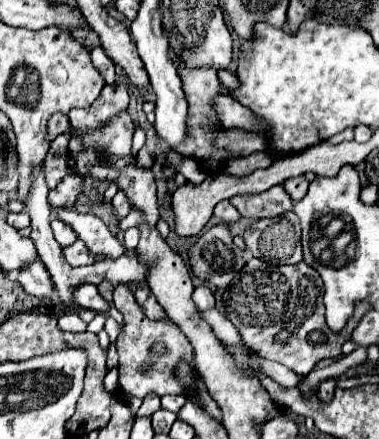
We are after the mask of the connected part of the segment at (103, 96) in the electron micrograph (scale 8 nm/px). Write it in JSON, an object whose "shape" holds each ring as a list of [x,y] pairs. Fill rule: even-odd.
{"shape":[[[111,84],[101,90],[99,98],[95,100],[95,104],[91,104],[91,108],[71,110],[69,120],[71,126],[75,128],[75,136],[81,138],[95,128],[103,128],[103,124],[107,124],[113,116],[127,112],[127,108],[129,108],[129,94],[125,86]]]}

